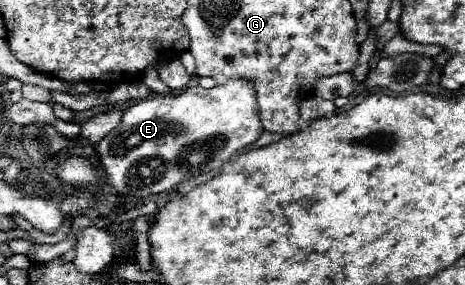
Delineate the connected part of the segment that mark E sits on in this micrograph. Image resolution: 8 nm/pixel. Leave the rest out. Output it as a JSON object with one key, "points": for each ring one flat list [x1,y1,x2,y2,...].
{"points":[[229,79,213,89,199,85,187,87,179,95,151,95,125,109,123,121,97,145,101,165,105,167,107,181,123,197,145,199,163,191,175,189,181,181,201,175,213,169,221,169,239,149,255,143,263,133,261,119,257,113,257,93,253,79]]}

